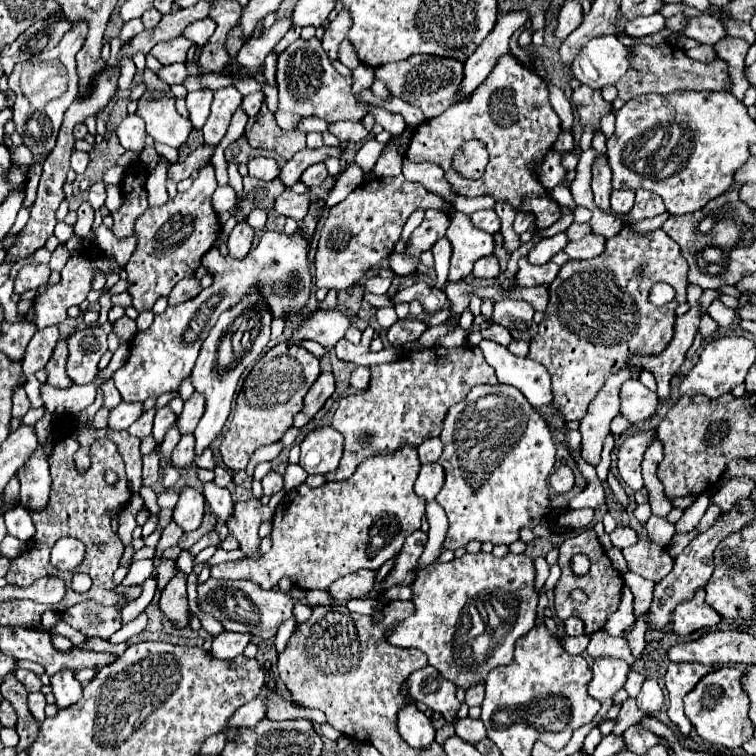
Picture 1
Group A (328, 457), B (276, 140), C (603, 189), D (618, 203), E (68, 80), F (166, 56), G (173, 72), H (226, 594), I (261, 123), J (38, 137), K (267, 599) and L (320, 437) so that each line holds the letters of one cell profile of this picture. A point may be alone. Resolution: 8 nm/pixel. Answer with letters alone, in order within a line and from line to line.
A L
B I
C
D
E J
F
G
H K

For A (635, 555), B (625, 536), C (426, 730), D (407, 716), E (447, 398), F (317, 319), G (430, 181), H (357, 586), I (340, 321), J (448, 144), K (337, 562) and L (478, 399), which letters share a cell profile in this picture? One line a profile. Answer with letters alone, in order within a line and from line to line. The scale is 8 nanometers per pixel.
A
B
C D
E
F I
G
H
J
K
L

